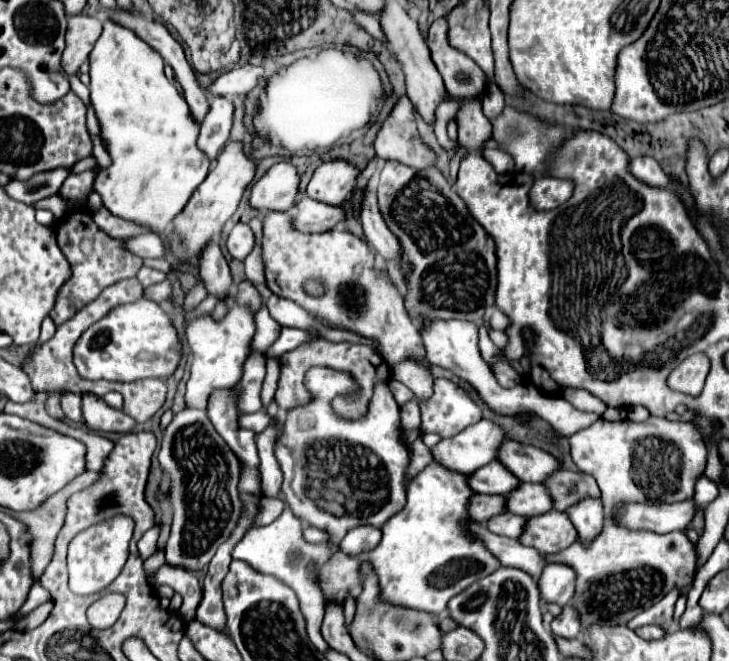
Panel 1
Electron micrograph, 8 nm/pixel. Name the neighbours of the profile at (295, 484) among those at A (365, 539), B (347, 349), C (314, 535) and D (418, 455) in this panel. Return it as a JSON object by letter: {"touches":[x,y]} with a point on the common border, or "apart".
{"A":{"touches":[358,526]},"B":{"touches":[366,406]},"C":{"touches":[319,528]},"D":{"touches":[409,462]}}

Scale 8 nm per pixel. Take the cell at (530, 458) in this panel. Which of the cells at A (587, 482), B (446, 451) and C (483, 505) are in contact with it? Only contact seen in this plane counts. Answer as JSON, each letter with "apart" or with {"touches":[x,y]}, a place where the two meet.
{"A":{"touches":[551,475]},"B":{"touches":[499,447]},"C":"apart"}

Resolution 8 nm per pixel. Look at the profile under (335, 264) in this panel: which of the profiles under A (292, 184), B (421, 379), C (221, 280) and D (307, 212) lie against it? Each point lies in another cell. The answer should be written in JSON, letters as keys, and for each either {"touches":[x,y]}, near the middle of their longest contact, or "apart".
{"A":{"touches":[277,210]},"B":{"touches":[404,359]},"C":"apart","D":{"touches":[309,232]}}

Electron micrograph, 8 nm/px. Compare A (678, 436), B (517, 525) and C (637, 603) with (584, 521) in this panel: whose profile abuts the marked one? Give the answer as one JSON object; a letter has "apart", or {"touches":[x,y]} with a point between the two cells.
{"A":{"touches":[602,509]},"B":"apart","C":{"touches":[594,538]}}

